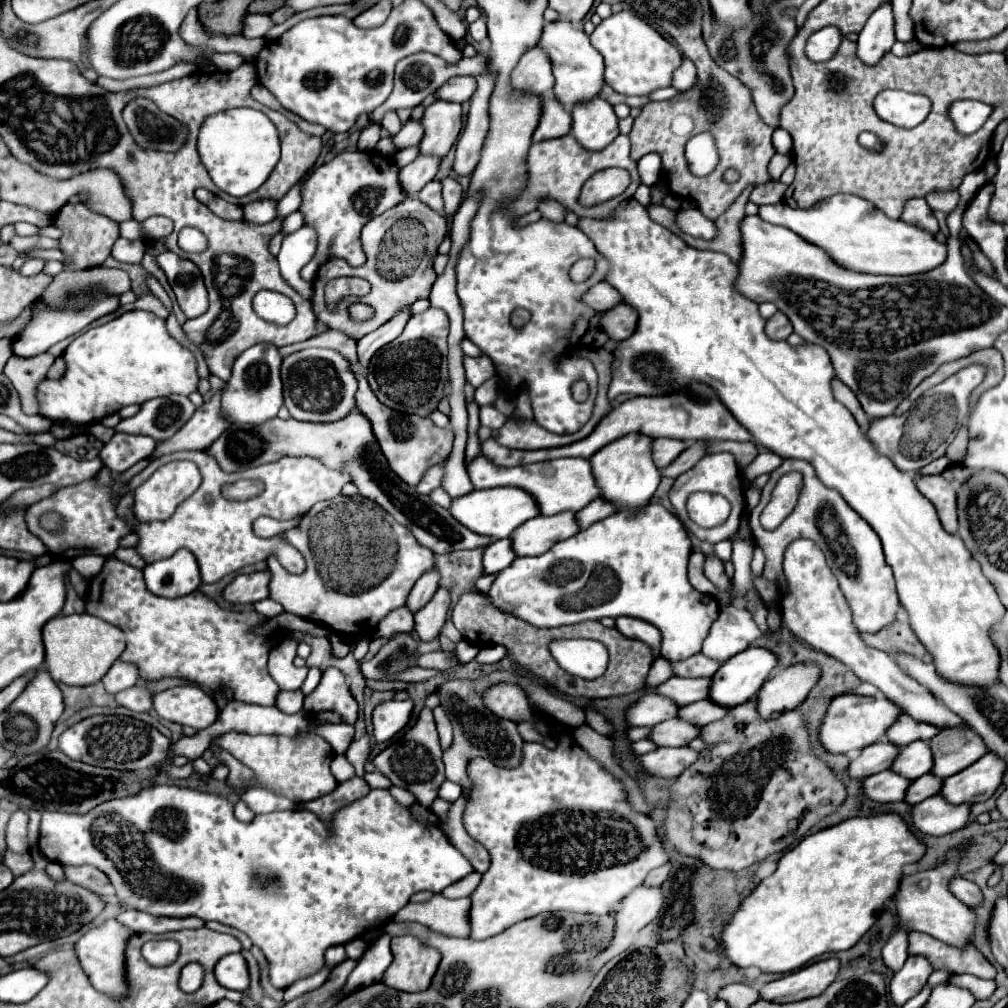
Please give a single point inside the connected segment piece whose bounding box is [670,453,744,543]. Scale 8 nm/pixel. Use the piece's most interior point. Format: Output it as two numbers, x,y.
718,473

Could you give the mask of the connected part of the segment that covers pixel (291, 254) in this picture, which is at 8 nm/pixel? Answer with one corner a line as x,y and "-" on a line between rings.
302,227
292,235
286,235
282,241
282,249
278,253
280,263
280,275
290,283
304,299
310,299
314,295
312,283
306,283
300,277
300,269
314,257
316,253
316,233
312,227

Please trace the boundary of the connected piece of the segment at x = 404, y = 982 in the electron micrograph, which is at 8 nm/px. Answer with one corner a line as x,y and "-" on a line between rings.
392,937
394,961
384,973
384,983
400,991
422,991
436,973
440,953
422,945
416,937

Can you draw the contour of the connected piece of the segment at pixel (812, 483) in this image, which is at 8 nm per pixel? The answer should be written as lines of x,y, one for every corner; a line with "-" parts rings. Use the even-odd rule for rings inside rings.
784,459
782,465
770,473
768,483
762,489
760,503
748,513
750,529
754,535
754,543
764,551
766,555
766,565
764,565
764,577
772,581
782,593
786,591
786,577
782,573
782,553
798,537
812,539
818,547
822,547
826,561
836,575
840,583
840,591
846,597
846,603
852,611
852,621
858,627
858,631
870,631
876,633
884,625
892,623
896,619
896,611
900,607
898,595
896,595
896,585
892,579
892,569
884,561
882,545
874,529
834,491
828,489
816,475
814,467
804,461
804,459
-
790,471
800,471
804,475
804,487
800,493
800,503
798,507
782,521
780,527
774,531
766,531
758,521
763,508
768,504
772,489
776,485
776,479
780,479
784,473

